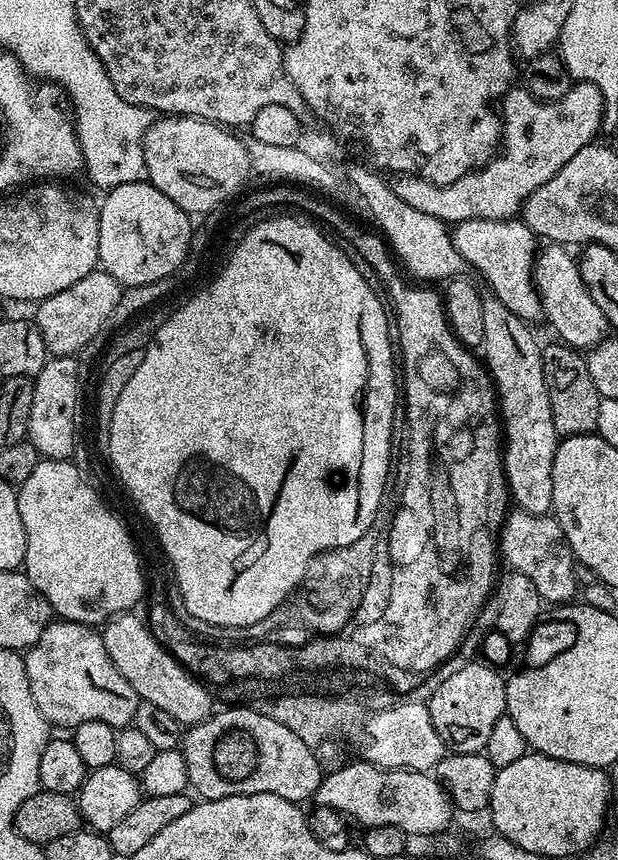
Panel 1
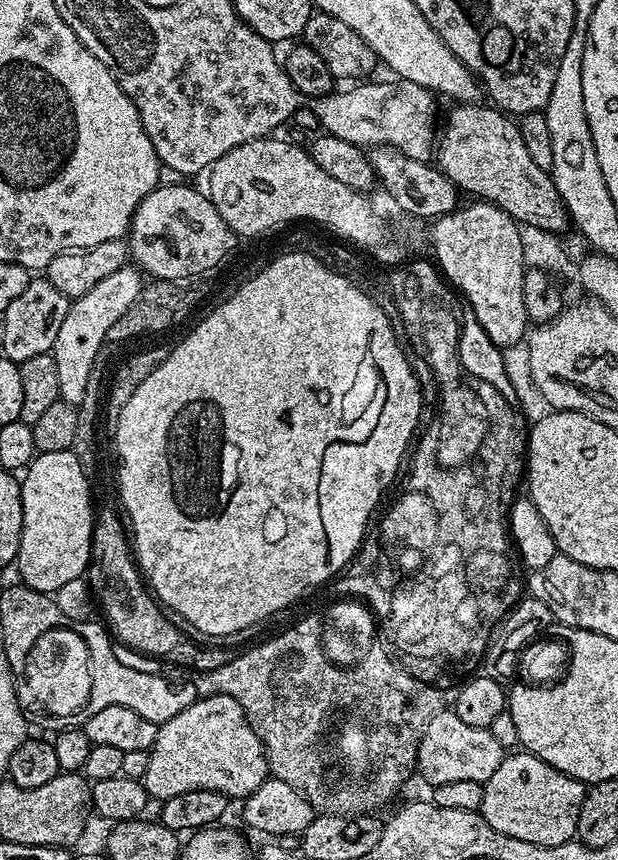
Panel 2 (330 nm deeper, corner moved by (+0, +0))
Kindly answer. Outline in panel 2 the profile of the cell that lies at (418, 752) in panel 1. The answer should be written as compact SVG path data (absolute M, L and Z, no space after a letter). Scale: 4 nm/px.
M447 710L430 718L428 725L424 727L417 746L416 767L419 775L424 775L432 786L467 780L483 784L490 778L490 774L494 774L494 770L498 770L505 755L506 749L498 746L494 734L490 734L486 728L466 726L466 722L462 722L455 711Z

